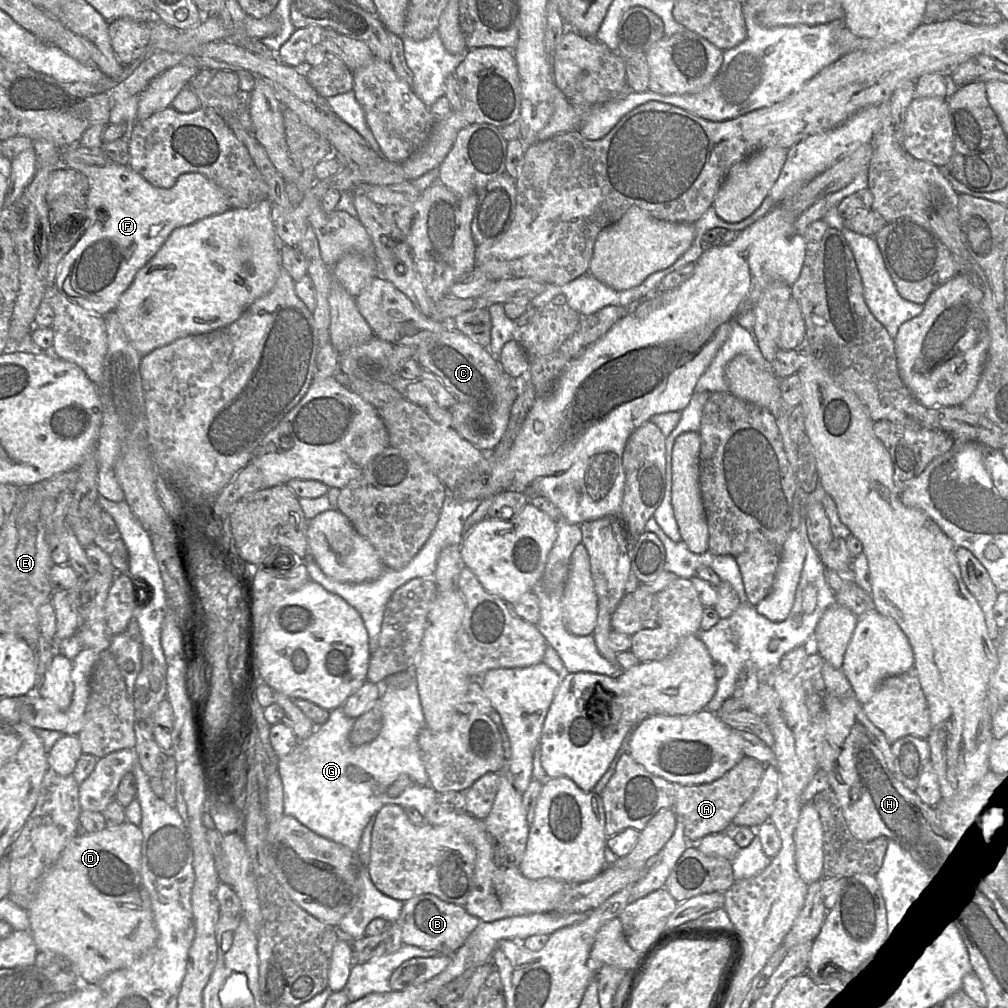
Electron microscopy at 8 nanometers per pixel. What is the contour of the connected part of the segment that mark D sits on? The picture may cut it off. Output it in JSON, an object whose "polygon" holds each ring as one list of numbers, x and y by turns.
{"polygon":[[125,821,118,827,106,827,95,833,78,833,68,842,57,862,42,878,34,899,27,910,30,922,29,931,38,951,50,951,66,959,82,983,96,984,109,973,130,966,152,949,158,940,159,933,156,928,150,897,141,878,142,841,143,833,140,826,136,826,128,821]]}

